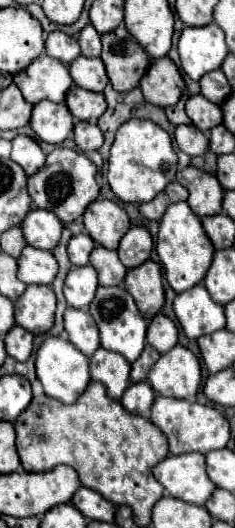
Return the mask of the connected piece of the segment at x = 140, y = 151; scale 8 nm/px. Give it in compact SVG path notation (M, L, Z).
M132 118L118 128L108 164L110 188L122 202L150 202L166 188L168 182L174 180L178 156L168 132L164 132L152 120Z

